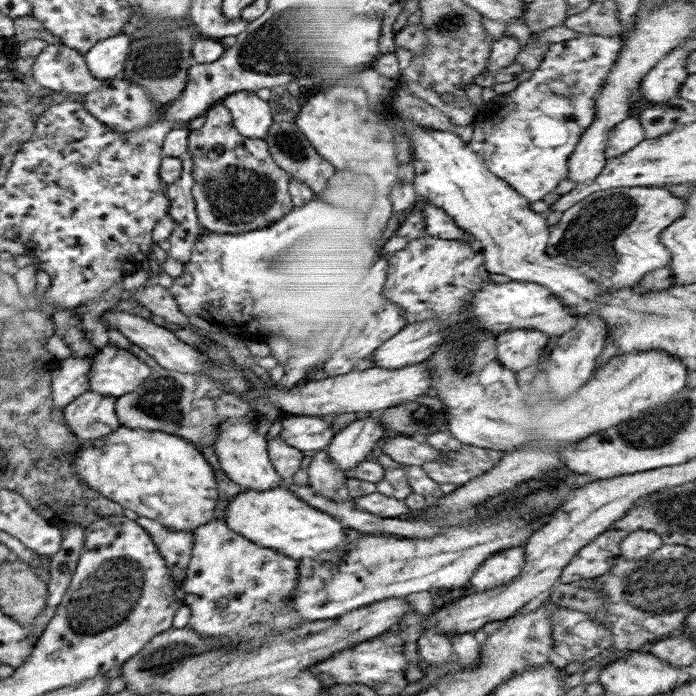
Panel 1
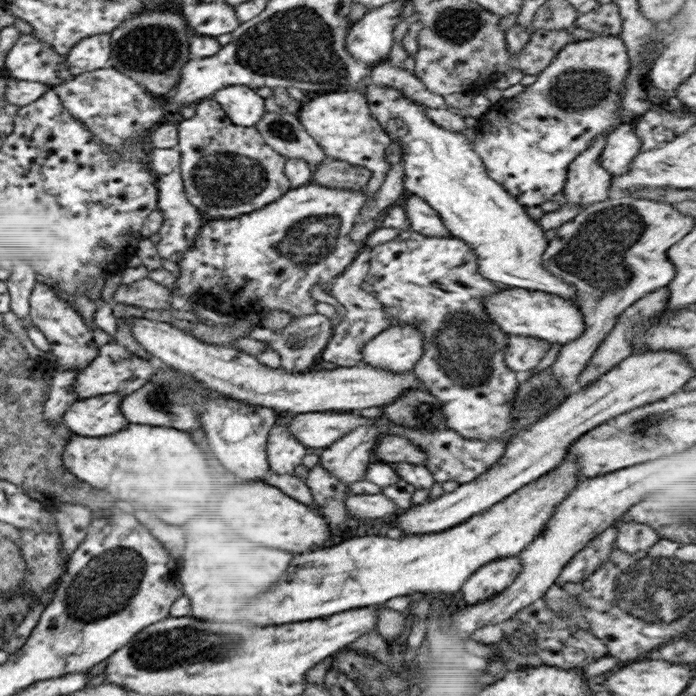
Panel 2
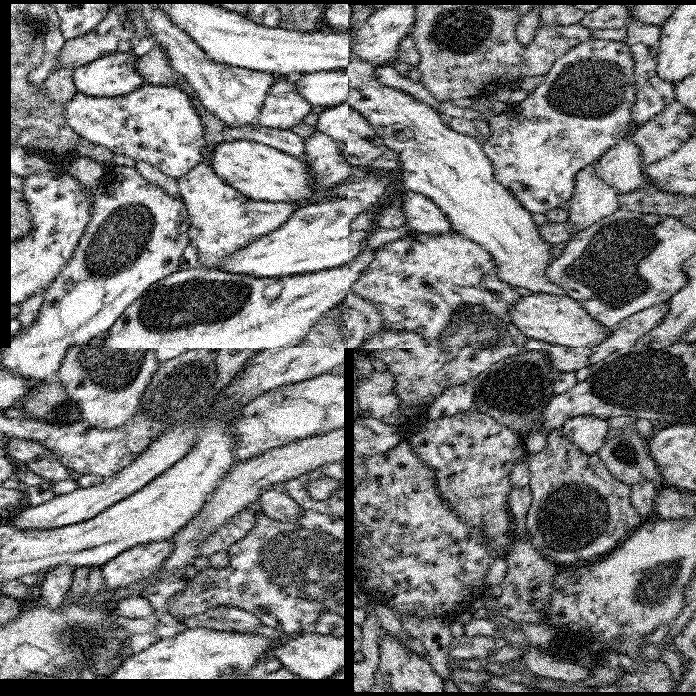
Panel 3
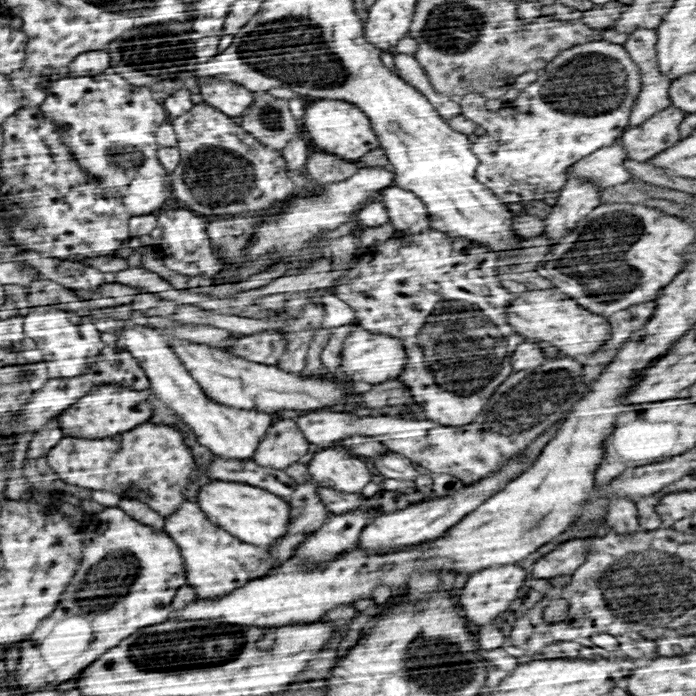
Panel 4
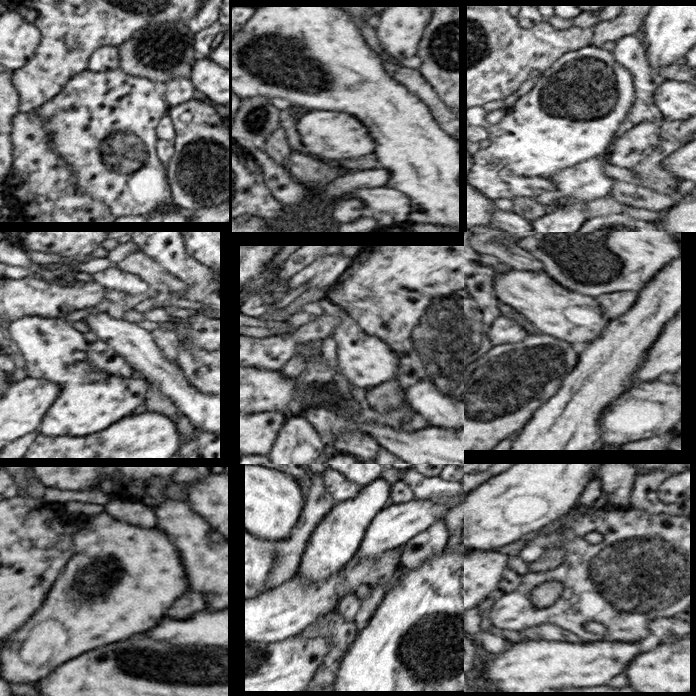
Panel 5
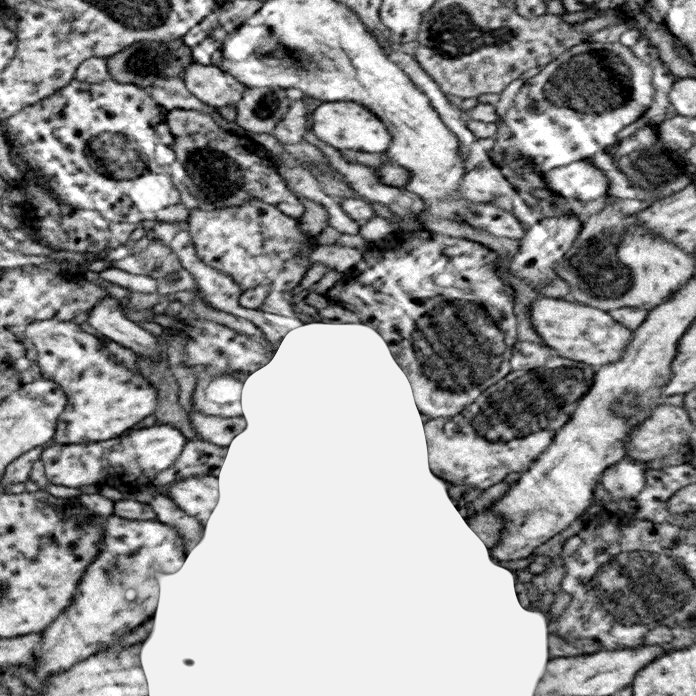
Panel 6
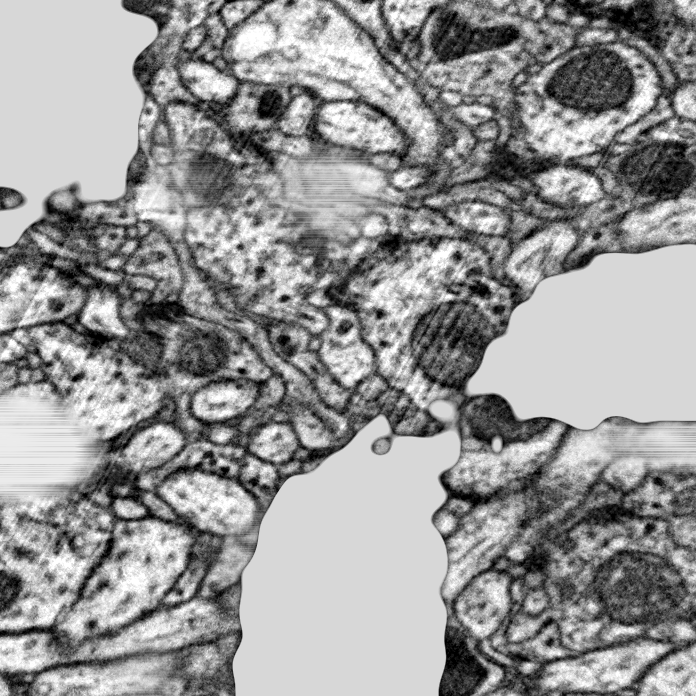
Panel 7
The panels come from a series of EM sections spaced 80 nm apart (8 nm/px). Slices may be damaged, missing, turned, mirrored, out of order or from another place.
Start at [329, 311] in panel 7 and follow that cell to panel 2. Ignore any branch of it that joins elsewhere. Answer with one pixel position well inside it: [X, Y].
[398, 348]

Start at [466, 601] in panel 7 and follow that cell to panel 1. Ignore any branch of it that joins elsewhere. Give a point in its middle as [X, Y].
[501, 570]

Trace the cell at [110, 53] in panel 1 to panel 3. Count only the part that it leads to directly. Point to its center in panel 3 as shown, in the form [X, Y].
[456, 400]

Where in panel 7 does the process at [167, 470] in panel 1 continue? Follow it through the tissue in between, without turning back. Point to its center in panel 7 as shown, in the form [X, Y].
[154, 447]

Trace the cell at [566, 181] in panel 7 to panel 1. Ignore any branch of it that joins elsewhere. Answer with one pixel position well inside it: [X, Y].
[628, 134]

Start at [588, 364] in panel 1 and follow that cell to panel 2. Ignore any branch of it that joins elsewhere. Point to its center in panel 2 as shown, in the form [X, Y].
[607, 274]

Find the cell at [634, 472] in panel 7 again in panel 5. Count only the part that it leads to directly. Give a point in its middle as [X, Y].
[617, 475]

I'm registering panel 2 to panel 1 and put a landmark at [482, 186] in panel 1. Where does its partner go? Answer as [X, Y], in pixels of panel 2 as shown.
[481, 189]

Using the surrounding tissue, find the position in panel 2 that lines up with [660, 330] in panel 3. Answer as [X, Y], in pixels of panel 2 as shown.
[654, 327]

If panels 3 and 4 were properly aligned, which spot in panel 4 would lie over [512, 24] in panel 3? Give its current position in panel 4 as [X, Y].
[506, 22]

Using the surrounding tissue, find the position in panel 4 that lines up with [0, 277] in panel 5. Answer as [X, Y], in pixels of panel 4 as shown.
[15, 275]

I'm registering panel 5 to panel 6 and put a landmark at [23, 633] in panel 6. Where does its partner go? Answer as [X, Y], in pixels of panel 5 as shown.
[1, 633]

